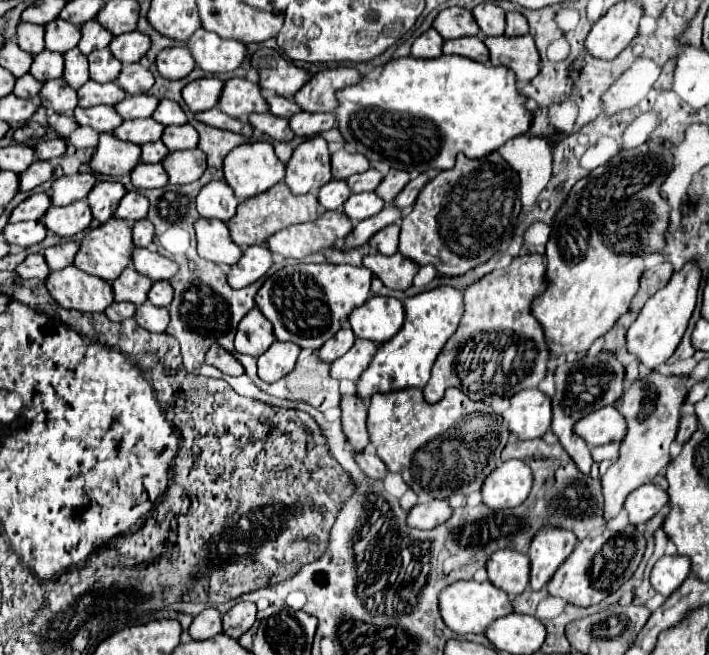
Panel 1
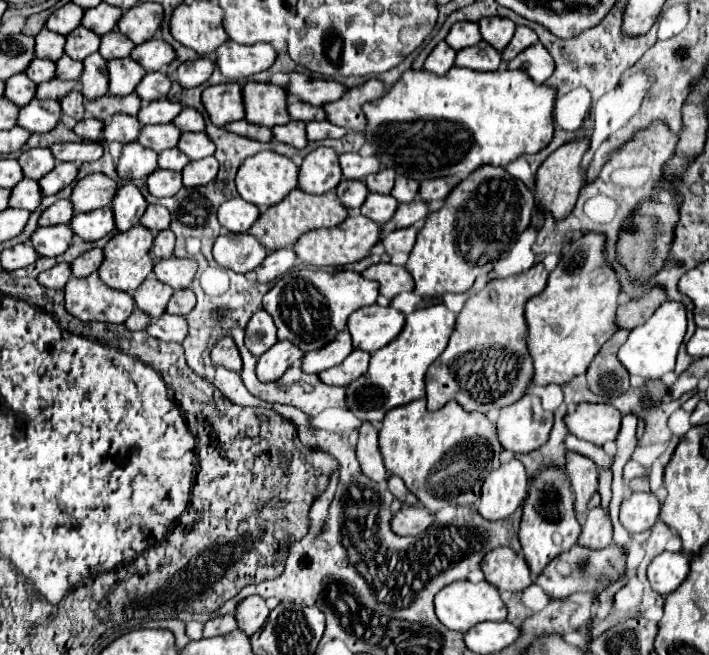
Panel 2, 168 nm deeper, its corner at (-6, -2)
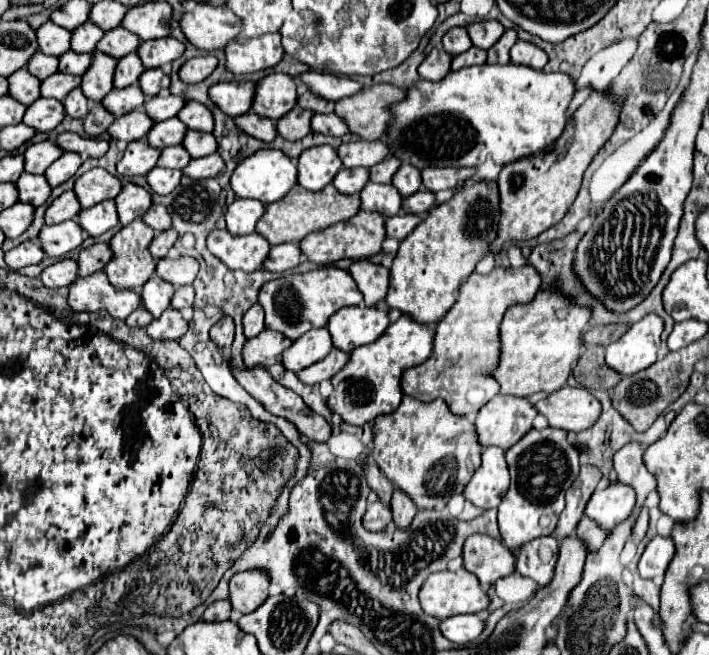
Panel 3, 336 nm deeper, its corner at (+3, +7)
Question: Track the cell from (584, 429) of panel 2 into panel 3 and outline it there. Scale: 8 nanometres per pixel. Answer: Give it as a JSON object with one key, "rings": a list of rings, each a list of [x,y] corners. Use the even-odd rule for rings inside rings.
{"rings":[[[569,385],[551,393],[535,407],[547,417],[551,427],[575,433],[593,427],[601,415],[601,403],[587,389],[573,389]]]}

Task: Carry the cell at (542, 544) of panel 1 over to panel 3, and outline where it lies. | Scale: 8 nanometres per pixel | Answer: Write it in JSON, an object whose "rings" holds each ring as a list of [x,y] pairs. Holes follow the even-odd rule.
{"rings":[[[545,427],[545,429],[529,431],[519,443],[515,443],[515,447],[507,451],[505,457],[511,471],[511,487],[499,505],[499,531],[501,531],[503,543],[509,549],[521,549],[525,543],[529,543],[535,537],[555,533],[559,515],[565,507],[565,491],[567,487],[571,487],[575,475],[579,473],[579,451],[575,445],[567,441],[567,433],[563,429]]]}

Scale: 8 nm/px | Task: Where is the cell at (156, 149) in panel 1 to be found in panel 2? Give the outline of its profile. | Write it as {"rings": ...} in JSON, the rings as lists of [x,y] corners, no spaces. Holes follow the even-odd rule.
{"rings":[[[178,148],[162,152],[160,158],[158,158],[160,168],[168,168],[168,170],[174,170],[174,172],[182,172],[188,162],[190,162],[190,158],[184,152],[180,152]]]}

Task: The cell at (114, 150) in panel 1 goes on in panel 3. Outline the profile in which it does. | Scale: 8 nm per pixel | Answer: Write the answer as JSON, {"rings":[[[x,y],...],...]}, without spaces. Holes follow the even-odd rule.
{"rings":[[[131,141],[123,153],[123,157],[117,163],[119,175],[147,175],[157,163],[159,149],[151,147],[147,141]]]}

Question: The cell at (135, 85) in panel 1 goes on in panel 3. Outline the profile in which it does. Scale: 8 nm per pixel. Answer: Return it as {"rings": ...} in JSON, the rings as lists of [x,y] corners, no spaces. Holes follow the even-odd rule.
{"rings":[[[157,67],[157,69],[145,69],[143,75],[139,77],[139,87],[147,97],[153,97],[157,93],[161,93],[161,83],[165,79],[165,73]]]}

